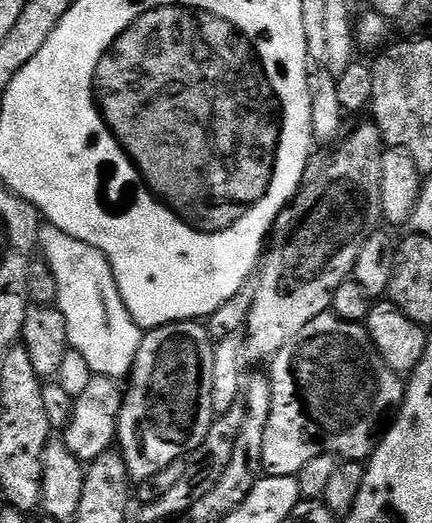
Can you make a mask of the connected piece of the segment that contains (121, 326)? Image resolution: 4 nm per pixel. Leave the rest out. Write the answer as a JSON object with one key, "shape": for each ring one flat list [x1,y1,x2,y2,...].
{"shape":[[48,224,42,225,37,240,40,253,55,276,55,284,59,284,55,306,63,312,63,320,67,320,71,349,79,352,79,356,83,356,83,360,91,364,94,375,128,379,139,352,143,330,131,316,131,312,127,312,123,296,119,296,111,264,103,256,103,252]]}

